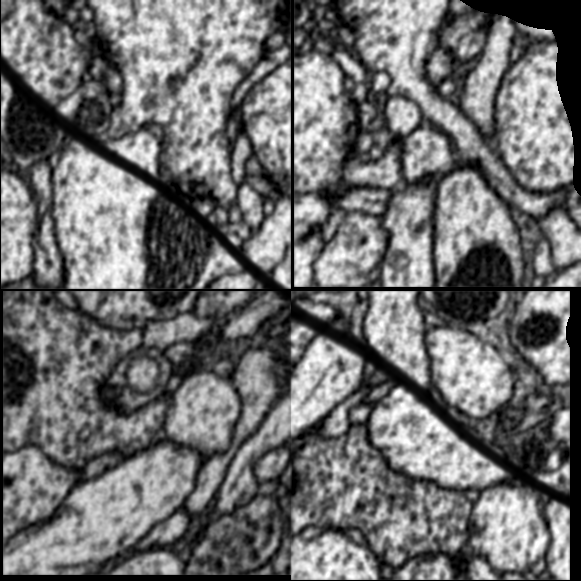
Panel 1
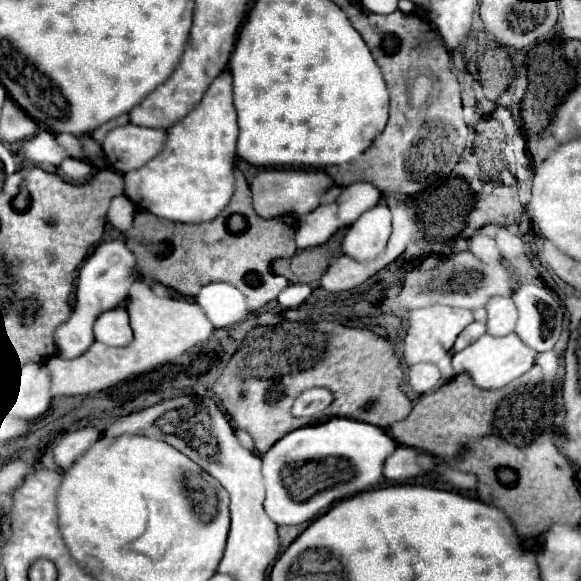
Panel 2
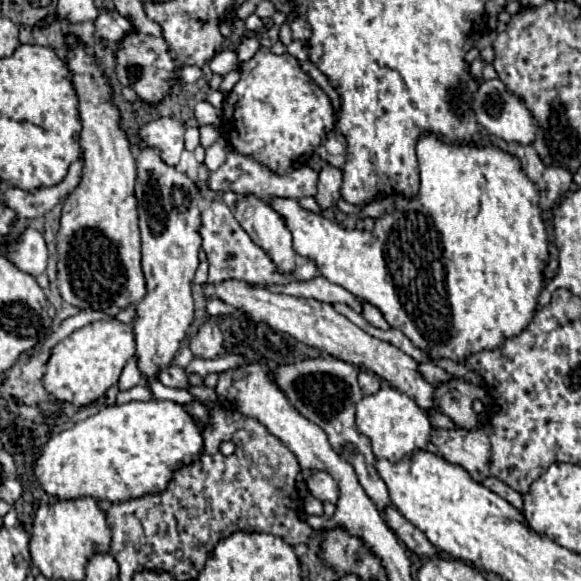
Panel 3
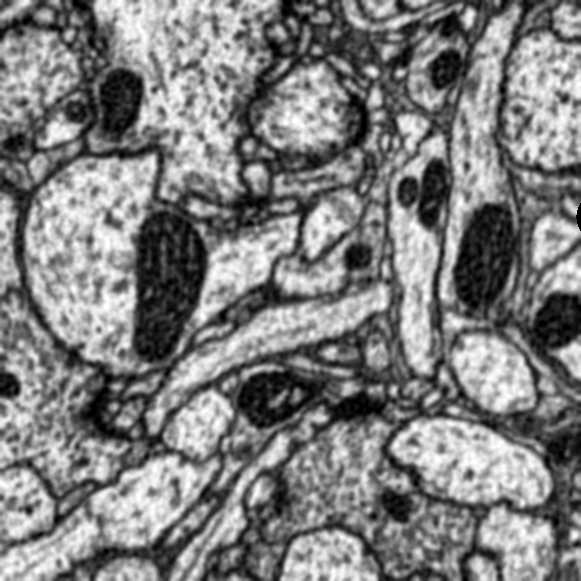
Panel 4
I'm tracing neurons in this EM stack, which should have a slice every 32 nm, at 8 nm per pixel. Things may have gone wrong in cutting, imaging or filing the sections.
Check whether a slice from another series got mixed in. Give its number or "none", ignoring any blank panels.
2

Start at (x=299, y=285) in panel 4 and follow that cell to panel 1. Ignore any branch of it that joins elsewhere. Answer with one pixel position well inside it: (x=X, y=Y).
(x=345, y=262)

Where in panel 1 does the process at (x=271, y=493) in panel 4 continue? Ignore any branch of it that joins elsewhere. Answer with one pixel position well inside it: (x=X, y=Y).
(x=272, y=465)

